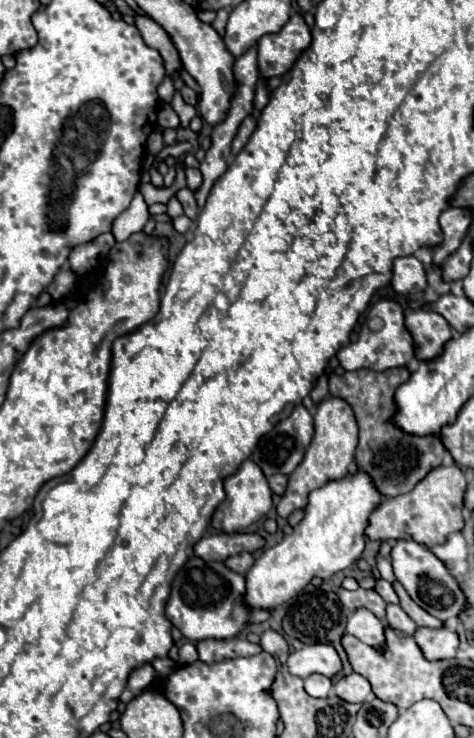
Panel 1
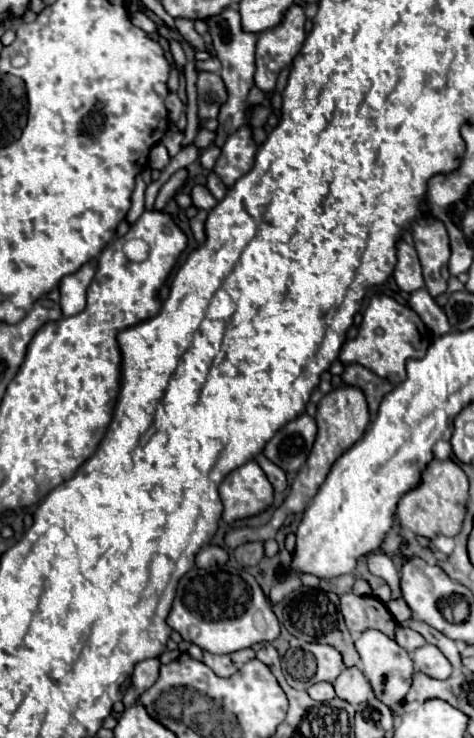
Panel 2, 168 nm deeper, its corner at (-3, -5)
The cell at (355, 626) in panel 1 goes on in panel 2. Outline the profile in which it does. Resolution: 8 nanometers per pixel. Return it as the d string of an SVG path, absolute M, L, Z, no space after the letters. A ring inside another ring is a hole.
M369 629L361 635L357 635L355 637L355 647L361 655L363 673L365 673L367 681L371 683L375 697L379 701L383 701L393 711L393 715L403 715L403 699L405 699L407 691L411 689L413 673L417 671L415 663L411 661L411 655L403 647L399 647L397 641L389 639L387 635L379 633L375 629Z

